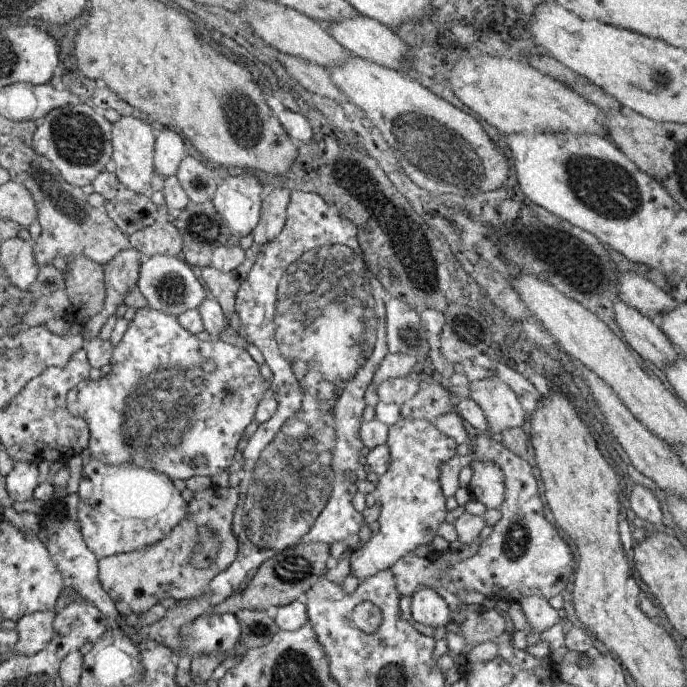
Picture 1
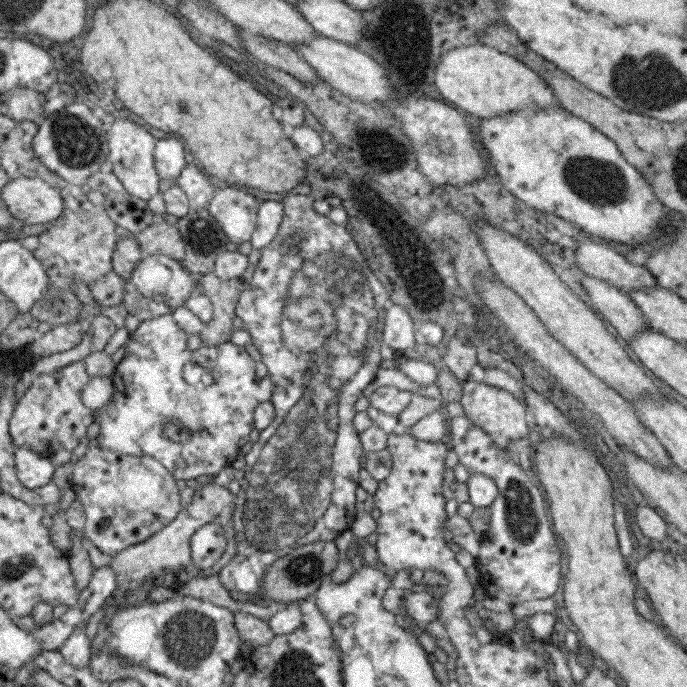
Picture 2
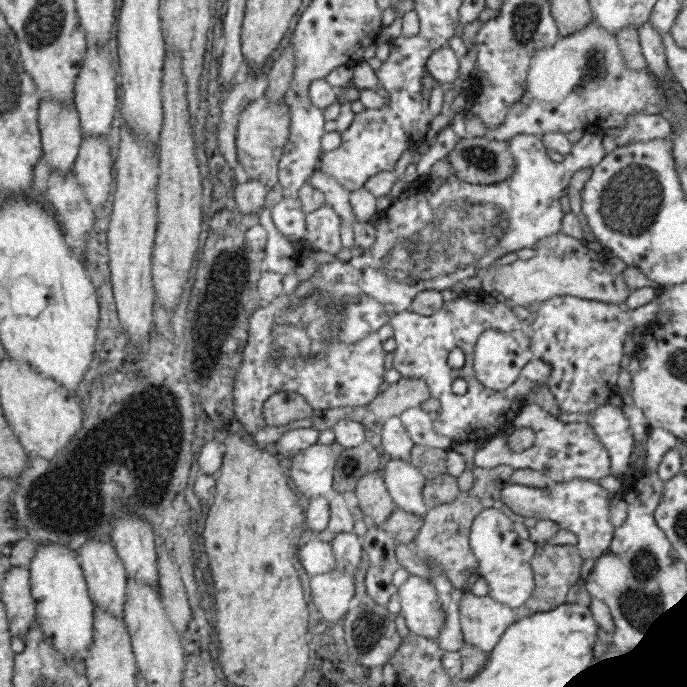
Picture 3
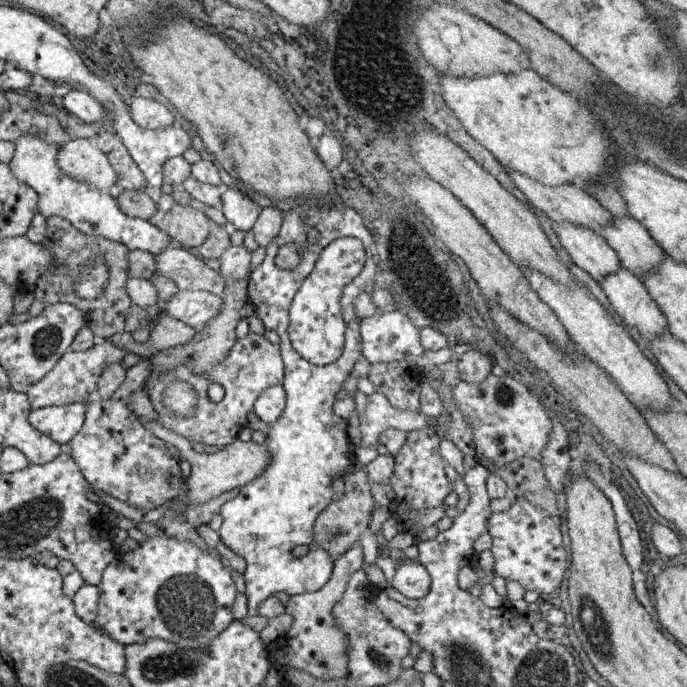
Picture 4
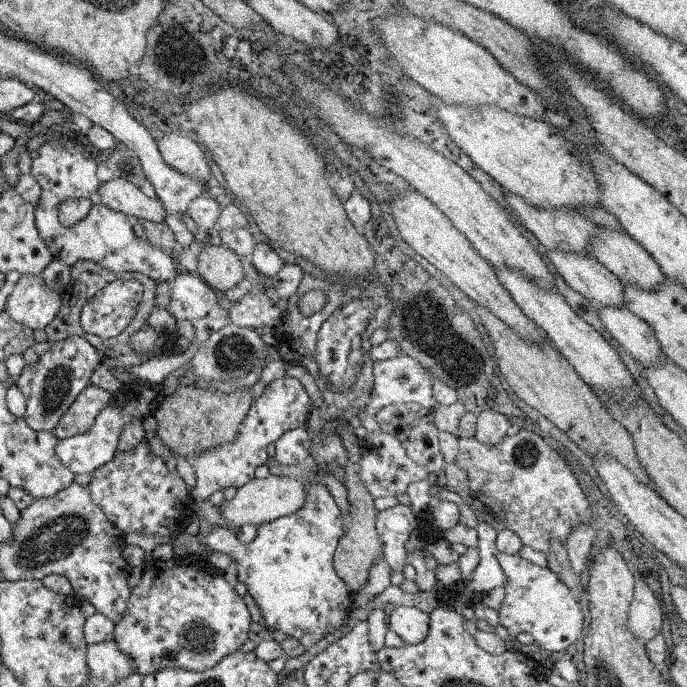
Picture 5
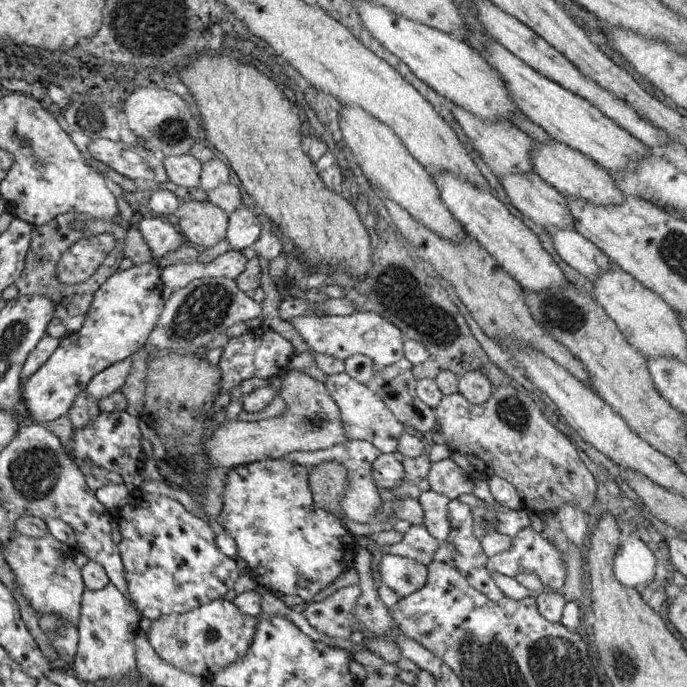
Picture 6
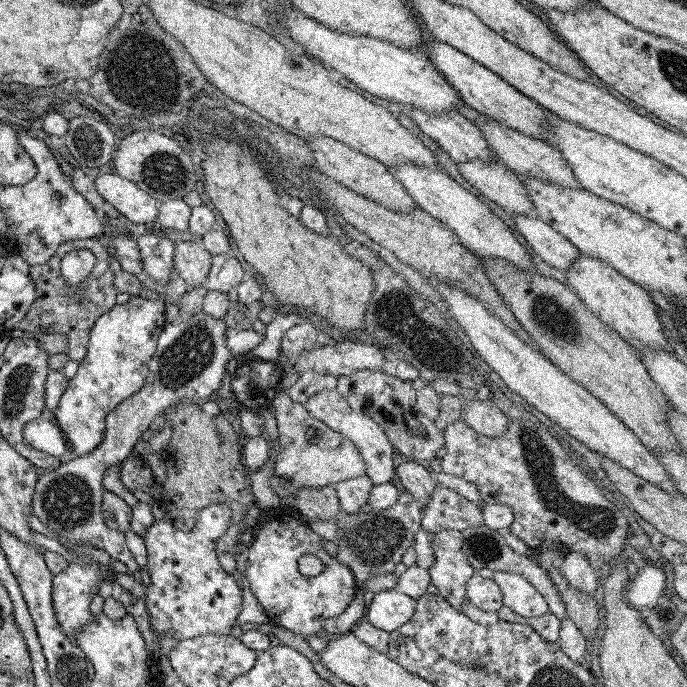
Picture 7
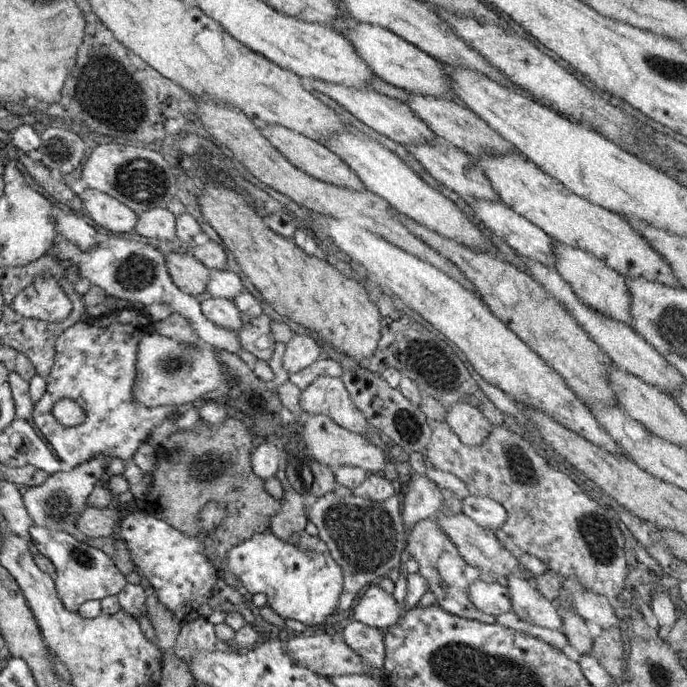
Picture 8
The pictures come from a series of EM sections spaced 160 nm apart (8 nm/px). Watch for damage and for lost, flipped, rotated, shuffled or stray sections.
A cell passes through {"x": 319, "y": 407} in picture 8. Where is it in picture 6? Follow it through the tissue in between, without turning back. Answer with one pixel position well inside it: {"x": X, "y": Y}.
{"x": 366, "y": 418}

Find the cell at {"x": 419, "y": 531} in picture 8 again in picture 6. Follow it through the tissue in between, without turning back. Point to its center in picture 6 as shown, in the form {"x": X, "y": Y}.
{"x": 470, "y": 558}

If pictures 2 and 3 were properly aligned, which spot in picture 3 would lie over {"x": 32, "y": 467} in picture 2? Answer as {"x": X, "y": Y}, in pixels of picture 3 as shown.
{"x": 626, "y": 430}

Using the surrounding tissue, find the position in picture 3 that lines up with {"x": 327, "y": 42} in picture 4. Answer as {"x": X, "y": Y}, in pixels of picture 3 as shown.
{"x": 145, "y": 526}

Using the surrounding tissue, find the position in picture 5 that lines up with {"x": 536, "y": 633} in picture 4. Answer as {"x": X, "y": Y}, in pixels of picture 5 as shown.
{"x": 543, "y": 683}

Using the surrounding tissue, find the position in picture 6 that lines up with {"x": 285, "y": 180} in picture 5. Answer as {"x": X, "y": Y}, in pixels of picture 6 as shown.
{"x": 264, "y": 123}

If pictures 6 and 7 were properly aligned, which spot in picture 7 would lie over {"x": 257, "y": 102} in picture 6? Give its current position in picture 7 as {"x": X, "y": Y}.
{"x": 243, "y": 152}

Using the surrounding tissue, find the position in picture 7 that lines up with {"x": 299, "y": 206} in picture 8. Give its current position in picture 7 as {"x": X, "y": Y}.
{"x": 310, "y": 202}

